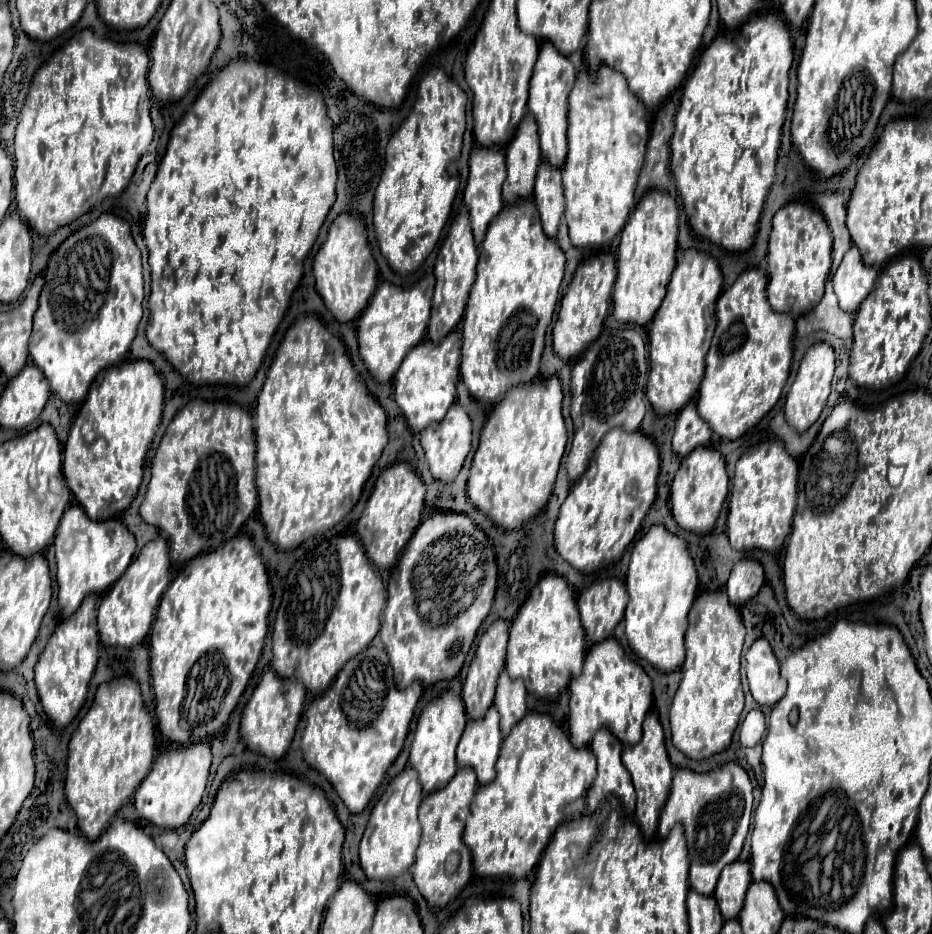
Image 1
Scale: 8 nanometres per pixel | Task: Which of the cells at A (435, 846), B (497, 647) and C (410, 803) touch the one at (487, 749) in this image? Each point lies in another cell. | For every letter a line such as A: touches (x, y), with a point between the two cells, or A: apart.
A: touches (473, 771)
B: touches (482, 717)
C: apart

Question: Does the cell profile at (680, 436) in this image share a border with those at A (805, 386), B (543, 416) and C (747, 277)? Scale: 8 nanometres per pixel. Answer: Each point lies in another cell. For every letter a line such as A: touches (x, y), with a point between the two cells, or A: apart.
A: apart
B: apart
C: touches (704, 419)

